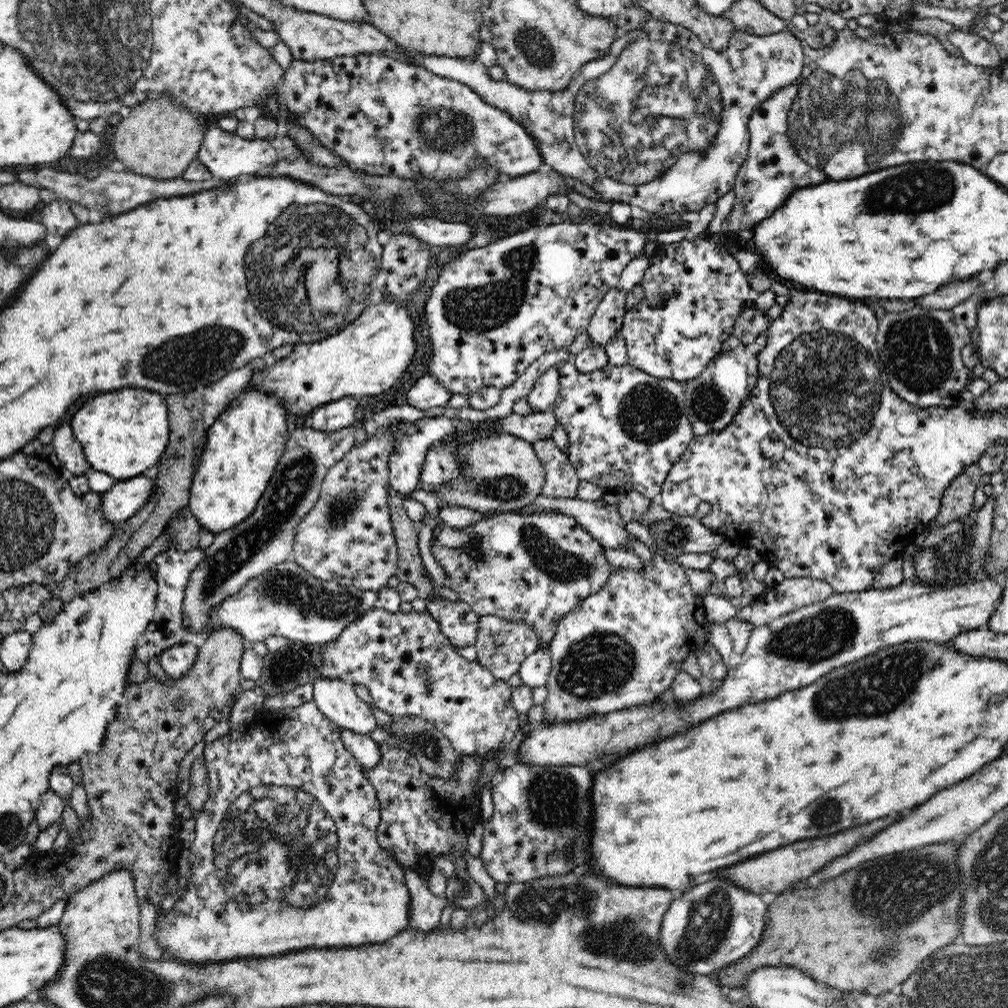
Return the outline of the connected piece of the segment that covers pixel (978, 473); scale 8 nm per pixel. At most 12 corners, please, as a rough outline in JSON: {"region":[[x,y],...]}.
{"region":[[968,465],[944,489],[938,529],[968,516],[985,472]]}

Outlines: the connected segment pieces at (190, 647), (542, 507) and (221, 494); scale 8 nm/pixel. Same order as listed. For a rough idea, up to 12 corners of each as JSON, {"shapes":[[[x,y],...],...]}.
{"shapes":[[[180,643],[156,656],[171,678],[186,674],[198,656],[193,643]],[[540,495],[520,513],[560,511],[604,548],[625,550],[630,532],[617,505]],[[252,382],[214,420],[187,504],[202,530],[256,510],[290,430]]]}

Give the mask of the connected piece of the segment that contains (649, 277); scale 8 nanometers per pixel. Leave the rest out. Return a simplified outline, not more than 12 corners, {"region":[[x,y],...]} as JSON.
{"region":[[707,236],[659,244],[627,363],[700,376],[759,293]]}

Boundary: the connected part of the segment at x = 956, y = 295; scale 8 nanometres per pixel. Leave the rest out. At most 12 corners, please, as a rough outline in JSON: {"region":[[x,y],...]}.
{"region":[[976,278],[948,284],[914,302],[926,310],[950,309],[973,296]]}

